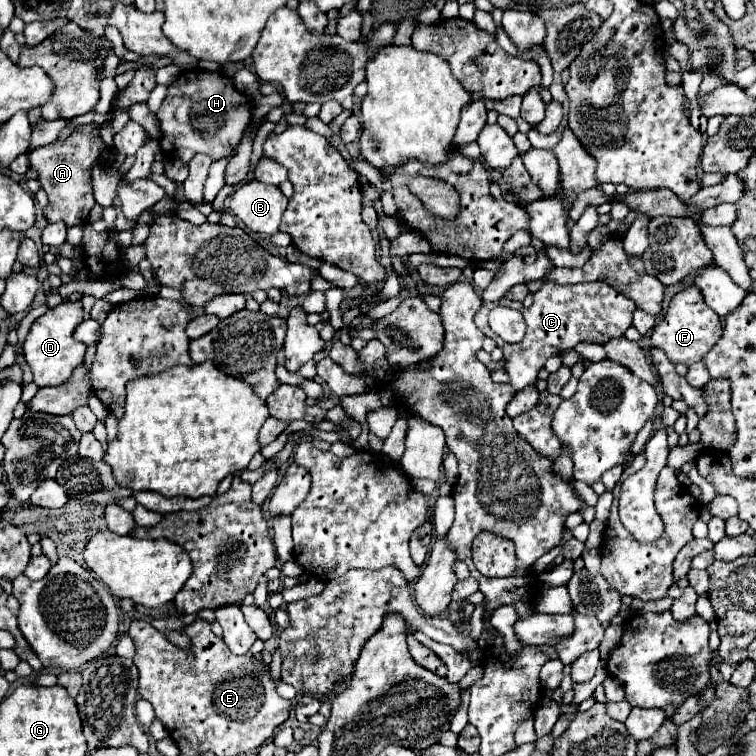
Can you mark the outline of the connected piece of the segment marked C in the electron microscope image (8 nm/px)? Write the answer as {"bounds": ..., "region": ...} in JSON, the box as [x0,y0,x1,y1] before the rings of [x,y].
{"bounds":[476,281,636,391],"region":[[[604,281],[594,283],[576,283],[576,285],[556,285],[556,283],[544,283],[538,293],[534,293],[532,307],[524,309],[520,303],[510,299],[496,301],[498,305],[512,307],[522,313],[526,321],[526,335],[520,343],[504,343],[494,335],[488,327],[488,313],[494,309],[494,303],[482,303],[480,311],[476,313],[476,327],[496,341],[496,345],[502,349],[506,365],[504,369],[510,375],[510,385],[520,391],[526,385],[536,383],[538,371],[544,367],[546,359],[552,355],[560,355],[562,351],[574,349],[578,343],[598,343],[602,345],[604,339],[622,337],[626,329],[632,325],[632,311],[636,305],[626,297],[620,295],[616,289],[612,289]]]}

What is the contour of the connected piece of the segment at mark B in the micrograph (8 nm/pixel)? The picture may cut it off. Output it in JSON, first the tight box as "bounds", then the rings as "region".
{"bounds":[230,179,288,235],"region":[[[256,179],[244,183],[230,197],[230,211],[254,233],[274,235],[286,207],[288,199],[276,185],[264,185]]]}

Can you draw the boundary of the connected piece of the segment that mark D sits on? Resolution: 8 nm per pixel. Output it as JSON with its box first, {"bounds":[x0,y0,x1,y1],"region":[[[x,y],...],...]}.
{"bounds":[22,301,86,387],"region":[[[68,301],[68,303],[60,303],[56,309],[46,311],[42,317],[38,317],[26,337],[26,341],[22,343],[24,347],[24,355],[26,361],[34,373],[34,383],[38,387],[56,387],[62,385],[70,379],[72,371],[82,363],[84,353],[86,353],[86,345],[76,341],[72,337],[74,329],[82,323],[82,303],[76,301]]]}

